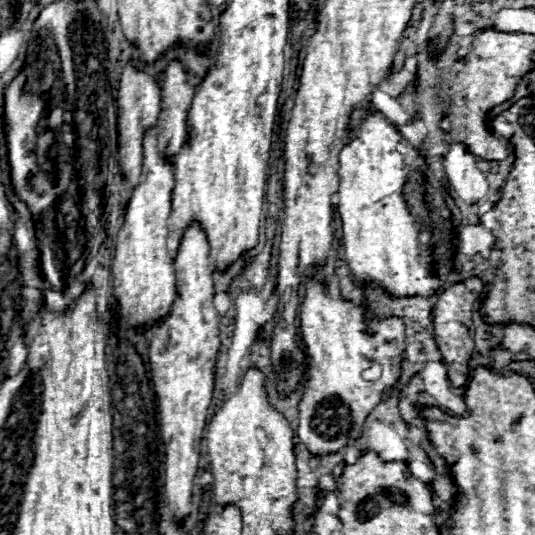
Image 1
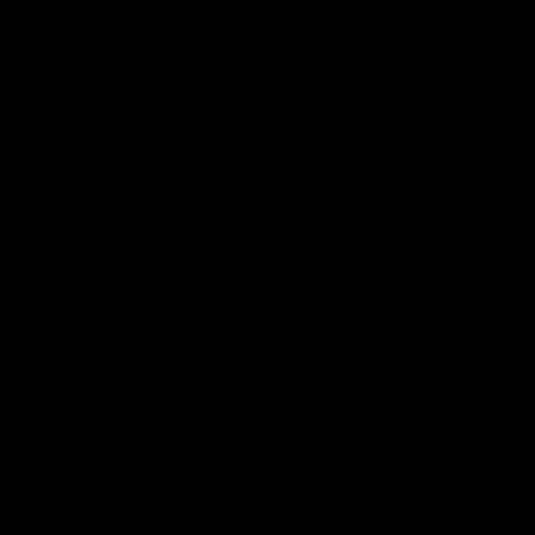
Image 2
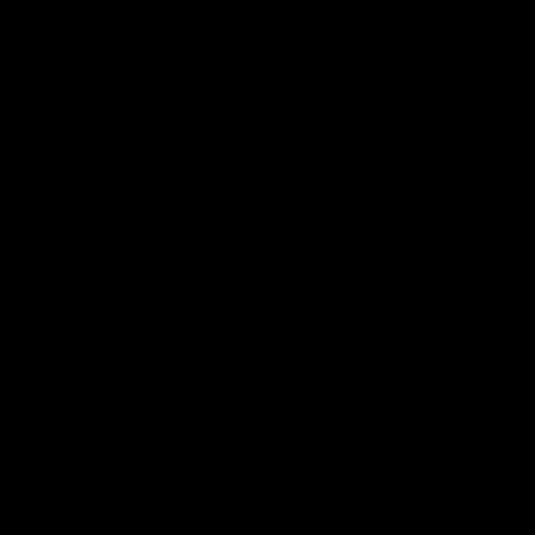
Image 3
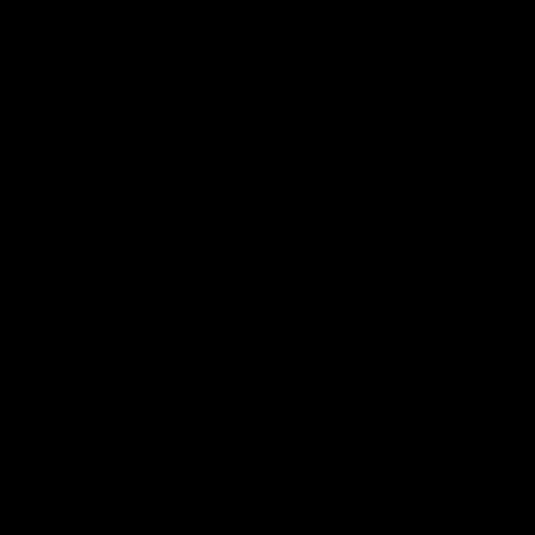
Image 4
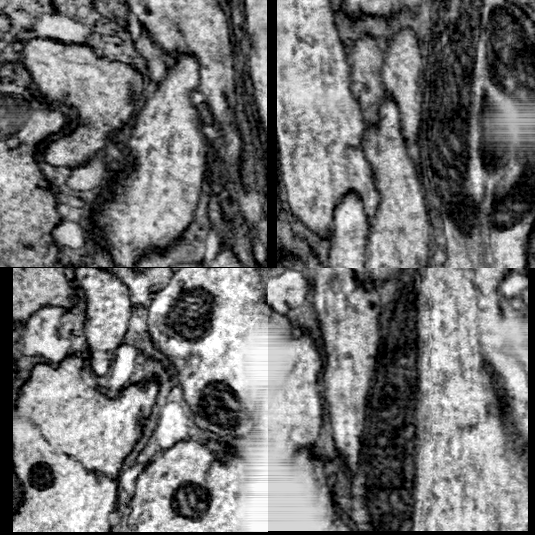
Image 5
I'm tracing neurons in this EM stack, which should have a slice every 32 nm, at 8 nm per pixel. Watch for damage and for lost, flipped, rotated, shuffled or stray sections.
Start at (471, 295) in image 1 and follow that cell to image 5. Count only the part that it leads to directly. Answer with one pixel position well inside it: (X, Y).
(109, 305)

